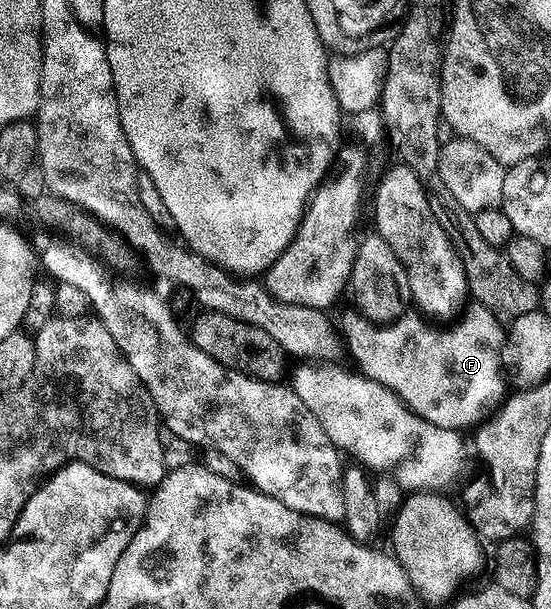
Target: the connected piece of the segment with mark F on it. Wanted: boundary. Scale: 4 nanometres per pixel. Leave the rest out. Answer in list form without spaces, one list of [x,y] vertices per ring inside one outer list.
[[[472,301],[458,315],[459,323],[452,330],[434,326],[431,323],[434,321],[419,312],[402,314],[396,322],[386,324],[370,322],[358,312],[350,313],[343,318],[343,338],[355,361],[354,369],[363,377],[391,390],[413,413],[429,420],[429,424],[437,424],[437,428],[466,431],[466,426],[474,427],[484,417],[483,410],[490,411],[504,397],[499,354],[503,350],[505,326],[481,303]]]

